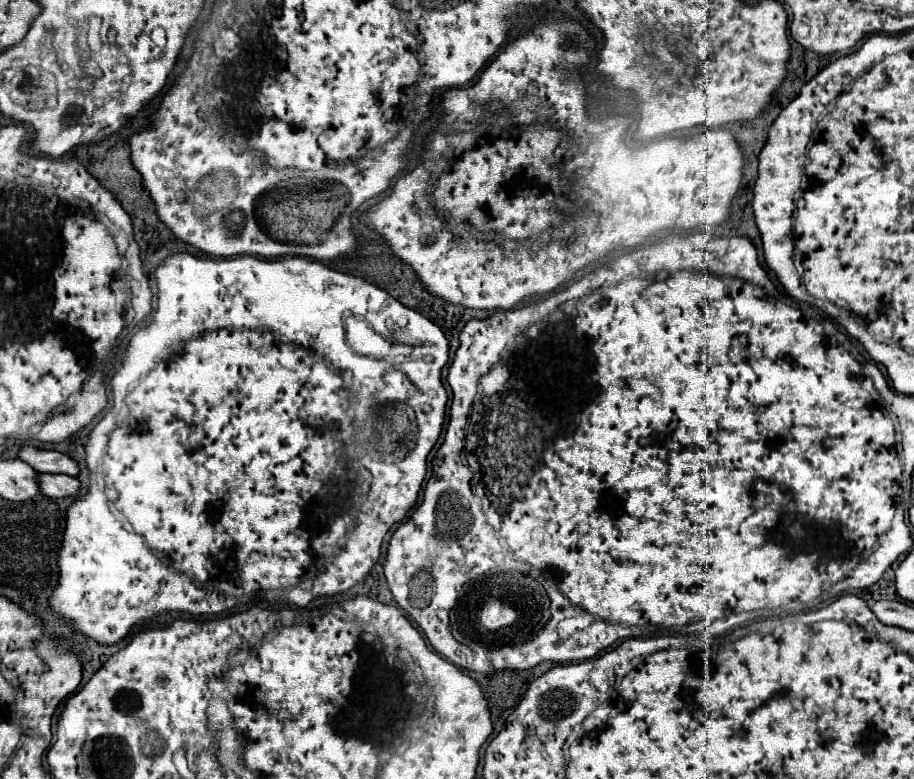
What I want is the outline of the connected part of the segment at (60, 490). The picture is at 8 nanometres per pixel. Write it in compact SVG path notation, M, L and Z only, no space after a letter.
M37 473L39 491L51 499L59 497L75 497L79 493L79 481L69 475L49 475L49 473Z

